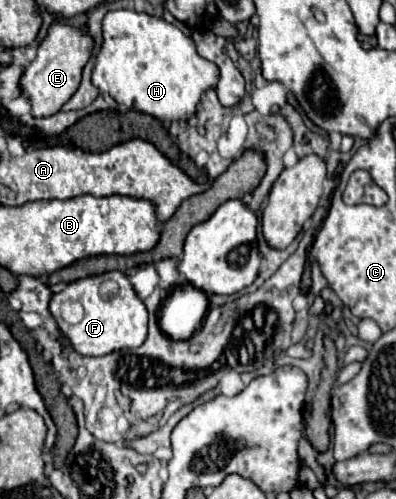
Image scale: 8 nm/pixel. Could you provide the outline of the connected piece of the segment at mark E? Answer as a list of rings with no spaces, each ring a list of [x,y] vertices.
[[[54,22],[50,26],[48,36],[38,46],[36,58],[30,62],[30,66],[24,70],[20,78],[20,92],[26,100],[30,100],[30,114],[34,118],[52,116],[60,112],[66,100],[70,100],[70,96],[78,90],[80,74],[90,58],[90,50],[92,38],[82,28],[74,28],[62,22]]]

